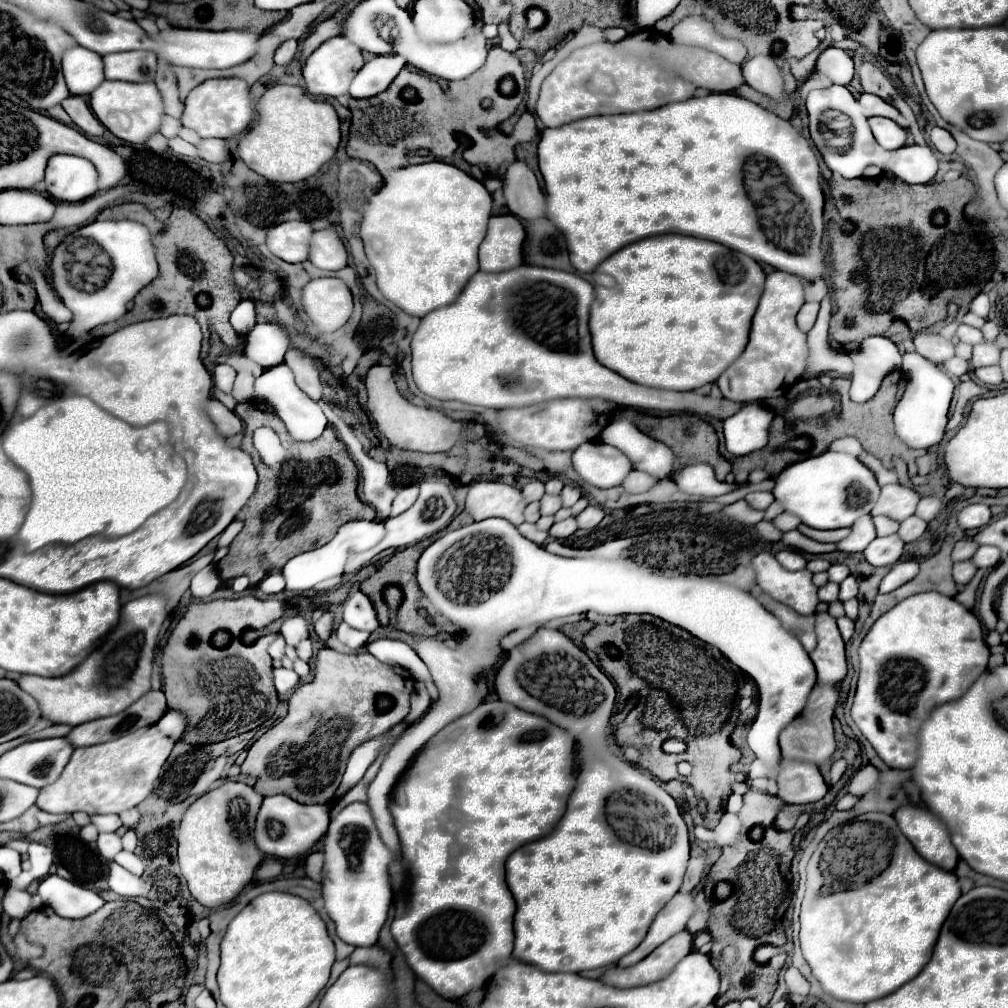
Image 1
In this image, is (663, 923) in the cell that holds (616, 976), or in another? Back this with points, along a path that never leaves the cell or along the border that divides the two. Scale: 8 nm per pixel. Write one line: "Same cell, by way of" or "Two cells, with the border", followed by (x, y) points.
Two cells, with the border (617, 965), (620, 968), (634, 966), (634, 964), (647, 958), (660, 944), (686, 929)

